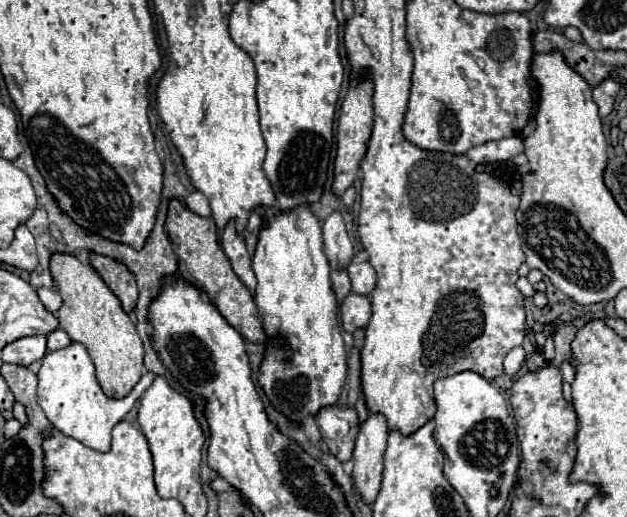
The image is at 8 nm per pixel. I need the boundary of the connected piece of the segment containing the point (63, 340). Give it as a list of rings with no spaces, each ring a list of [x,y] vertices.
[[[54,329],[54,331],[48,335],[48,351],[62,349],[64,345],[70,345],[70,337],[68,337],[62,329]]]

